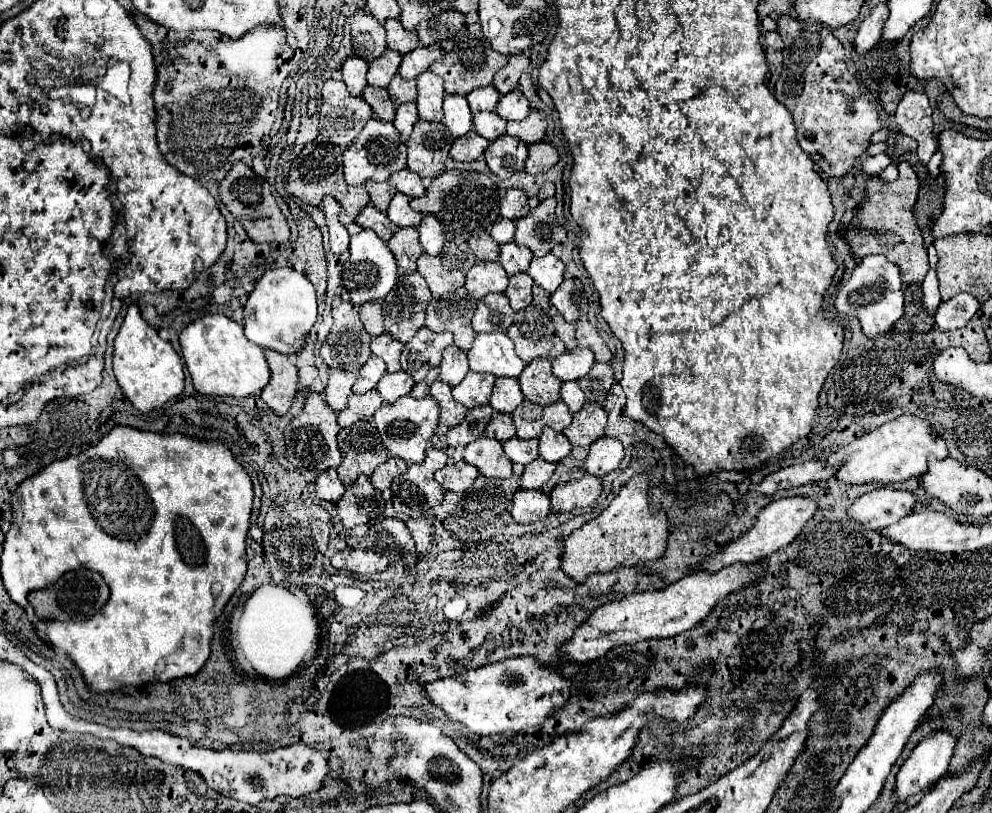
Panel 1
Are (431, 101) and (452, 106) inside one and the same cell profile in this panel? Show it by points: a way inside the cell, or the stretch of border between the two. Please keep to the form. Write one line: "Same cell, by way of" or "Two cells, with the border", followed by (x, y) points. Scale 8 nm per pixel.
Two cells, with the border (442, 122), (444, 117), (442, 104), (446, 93)

